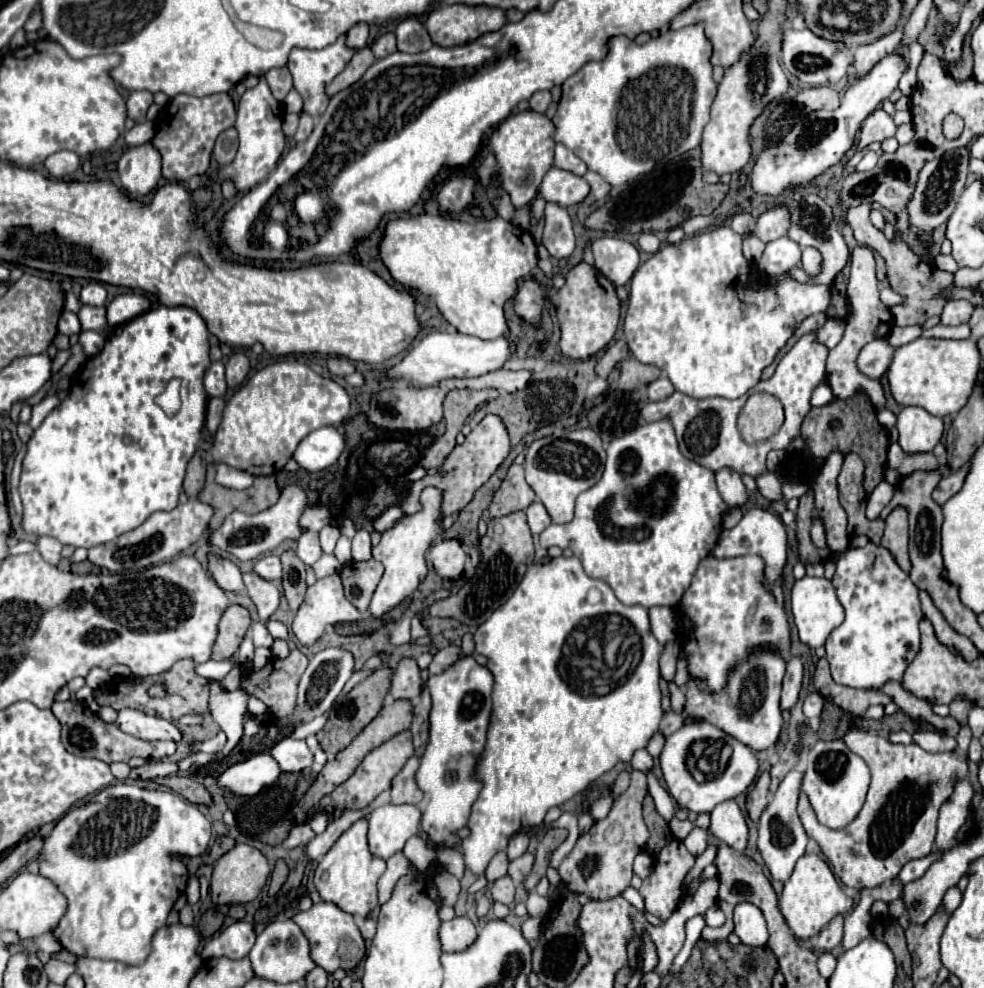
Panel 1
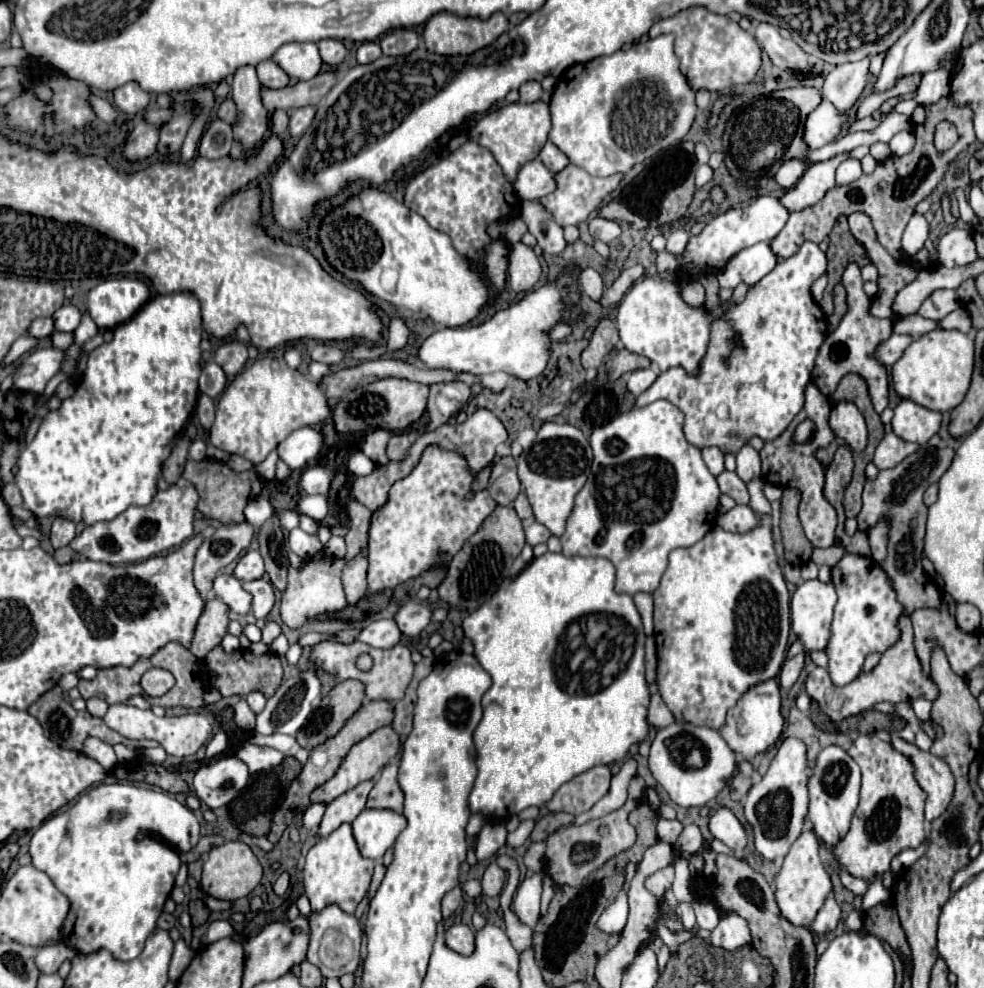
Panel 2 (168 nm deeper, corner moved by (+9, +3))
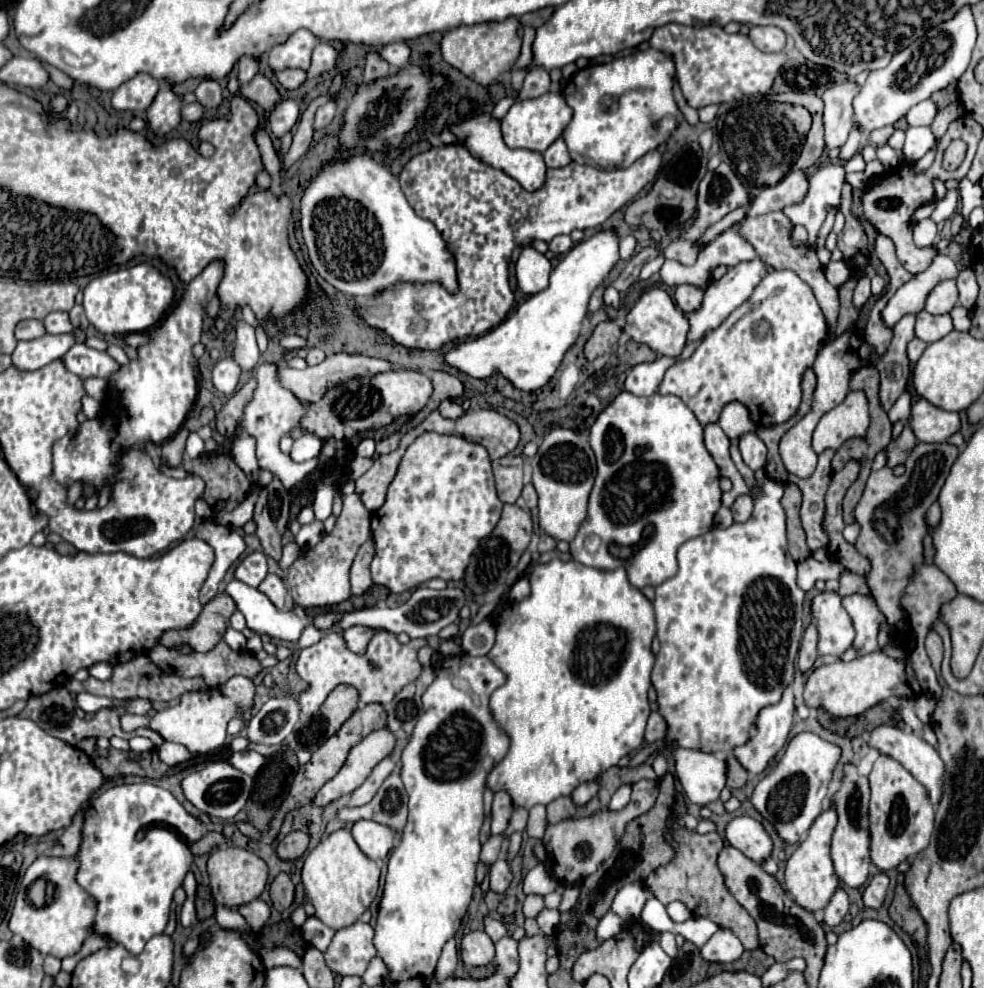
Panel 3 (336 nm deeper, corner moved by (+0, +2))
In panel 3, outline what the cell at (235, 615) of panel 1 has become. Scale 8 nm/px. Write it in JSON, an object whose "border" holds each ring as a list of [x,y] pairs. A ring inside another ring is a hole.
{"border":[[[220,592],[208,604],[204,604],[202,614],[198,616],[196,624],[192,624],[192,628],[168,630],[164,632],[164,636],[160,636],[160,644],[168,648],[188,644],[196,652],[208,652],[222,640],[234,610],[234,600],[226,592]]]}

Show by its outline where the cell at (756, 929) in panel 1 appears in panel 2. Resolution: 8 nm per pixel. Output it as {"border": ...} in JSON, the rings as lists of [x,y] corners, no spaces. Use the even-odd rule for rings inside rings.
{"border":[[[735,913],[721,917],[719,925],[713,929],[711,943],[715,947],[723,947],[723,949],[729,949],[729,951],[751,943],[749,921],[743,919],[741,915],[735,915]]]}

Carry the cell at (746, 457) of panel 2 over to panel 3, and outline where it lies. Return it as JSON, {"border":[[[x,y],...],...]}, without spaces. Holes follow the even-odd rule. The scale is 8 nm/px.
{"border":[[[754,432],[742,434],[738,440],[738,448],[740,448],[742,460],[746,462],[748,468],[758,470],[766,464],[766,446]]]}

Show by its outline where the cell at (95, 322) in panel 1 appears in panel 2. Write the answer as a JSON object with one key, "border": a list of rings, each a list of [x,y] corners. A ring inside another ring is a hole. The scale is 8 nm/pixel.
{"border":[[[63,305],[61,309],[55,311],[53,319],[55,319],[55,329],[57,331],[73,333],[81,323],[81,311],[75,305]]]}

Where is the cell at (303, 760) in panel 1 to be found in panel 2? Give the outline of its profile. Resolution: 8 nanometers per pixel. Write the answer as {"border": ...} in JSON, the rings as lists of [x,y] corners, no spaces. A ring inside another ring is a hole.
{"border":[[[245,743],[235,755],[247,763],[247,767],[249,767],[251,773],[273,769],[273,767],[281,765],[283,759],[287,757],[285,753],[281,753],[277,749],[259,747],[259,745],[253,745],[253,743]]]}

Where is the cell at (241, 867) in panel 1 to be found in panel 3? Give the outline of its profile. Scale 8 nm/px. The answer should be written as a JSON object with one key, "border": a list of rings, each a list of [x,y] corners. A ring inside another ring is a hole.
{"border":[[[222,848],[210,854],[208,876],[210,876],[210,890],[216,904],[222,904],[226,908],[238,908],[242,904],[256,900],[264,892],[268,880],[268,866],[262,858],[258,858],[256,854],[244,848]]]}

